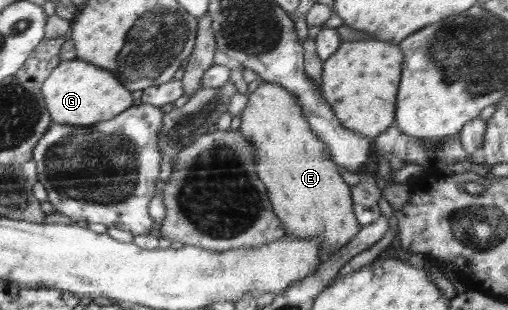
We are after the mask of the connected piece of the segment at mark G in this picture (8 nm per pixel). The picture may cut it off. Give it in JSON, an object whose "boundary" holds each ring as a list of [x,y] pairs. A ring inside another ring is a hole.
{"boundary":[[[80,58],[62,62],[48,77],[43,90],[53,121],[58,124],[96,125],[116,118],[136,104],[132,90],[113,71]]]}

